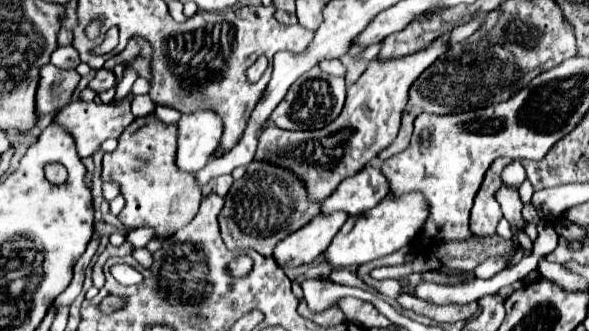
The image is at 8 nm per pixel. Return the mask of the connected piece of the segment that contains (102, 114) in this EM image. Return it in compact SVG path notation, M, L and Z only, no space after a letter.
M132 94L128 98L124 98L122 102L110 102L110 104L94 104L94 102L88 104L88 102L76 100L58 112L54 116L54 122L58 122L58 126L66 128L66 132L72 134L78 156L86 158L86 156L92 156L106 138L118 138L122 134L122 130L132 124L134 116L130 112L130 100L132 100Z

